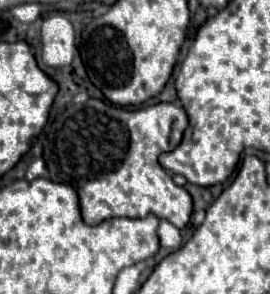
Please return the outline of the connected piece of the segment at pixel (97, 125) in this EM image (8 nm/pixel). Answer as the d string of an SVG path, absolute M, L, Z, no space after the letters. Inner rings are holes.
M89 99L81 105L73 103L67 107L55 105L43 131L43 159L53 181L67 183L77 191L81 215L87 225L99 225L101 221L111 217L143 219L149 213L155 213L159 219L167 219L175 227L183 229L191 219L193 199L183 187L173 183L171 175L159 165L157 159L161 153L169 153L181 143L187 125L189 121L185 111L181 107L175 107L173 103L157 103L143 109L123 109L99 99Z

